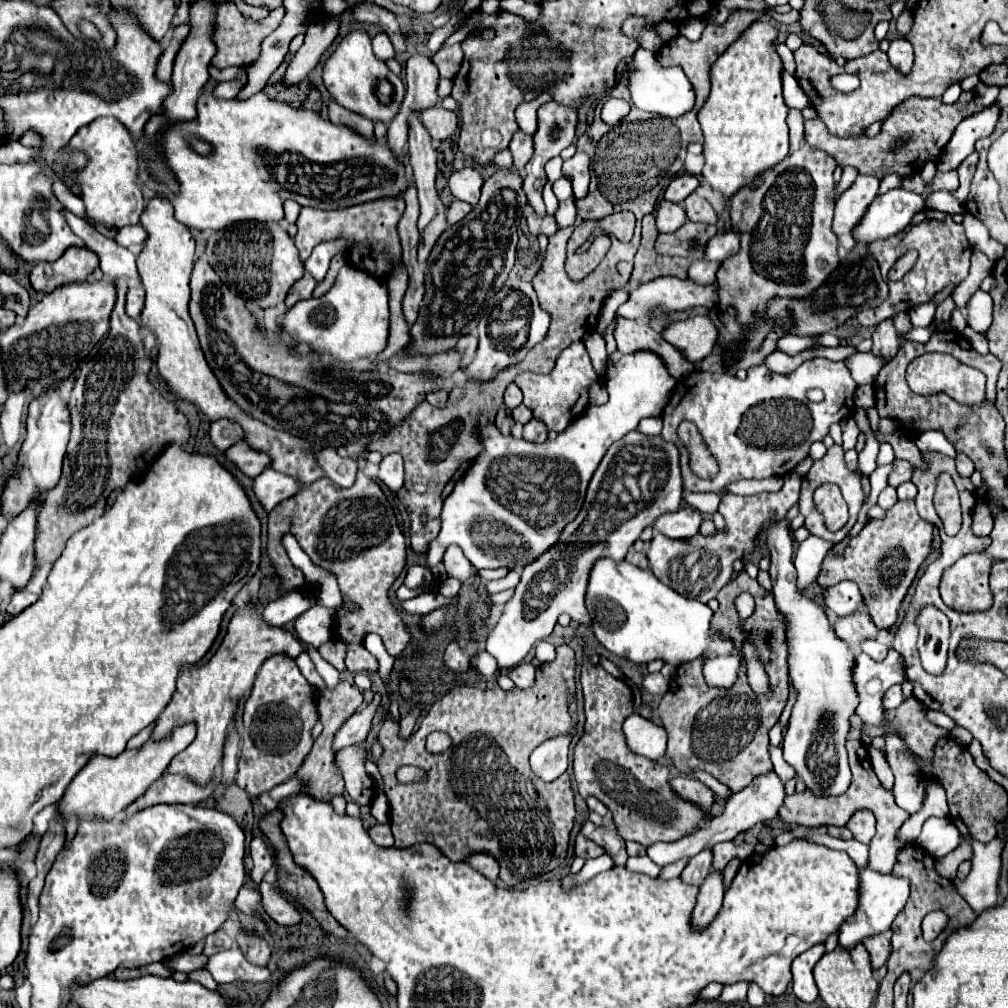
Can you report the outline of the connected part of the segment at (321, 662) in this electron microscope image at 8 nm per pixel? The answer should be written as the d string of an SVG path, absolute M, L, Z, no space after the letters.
M306 645L306 653L310 655L312 663L316 665L316 671L320 673L320 677L324 679L326 689L334 689L334 687L338 685L338 681L340 681L340 673L338 673L338 669L336 669L334 665L330 665L330 663L328 663L320 653L318 653L318 649L316 649L316 647Z

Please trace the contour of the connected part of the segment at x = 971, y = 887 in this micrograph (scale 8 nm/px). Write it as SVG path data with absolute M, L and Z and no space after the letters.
M992 839L990 843L972 841L974 857L972 871L966 881L954 879L958 891L966 895L968 905L976 915L992 909L998 899L998 877L1000 877L1000 855L1004 841Z

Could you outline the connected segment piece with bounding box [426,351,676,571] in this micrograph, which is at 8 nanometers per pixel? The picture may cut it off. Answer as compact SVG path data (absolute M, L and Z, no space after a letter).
M614 351L612 355L608 355L608 369L604 380L609 395L608 403L588 407L566 431L558 433L554 441L534 445L526 443L524 439L516 441L512 437L504 437L494 425L482 427L480 435L484 441L484 451L478 455L478 459L472 463L466 475L456 483L454 491L446 497L442 507L442 531L428 547L426 565L430 569L436 567L442 561L442 555L448 549L448 545L462 547L464 555L478 571L496 569L504 565L508 569L522 569L526 563L534 561L540 555L540 551L556 543L562 527L568 521L572 521L580 511L588 481L598 469L608 447L620 441L626 433L634 431L640 419L658 417L670 401L674 385L676 379L668 373L666 363L662 363L662 359L656 353L636 351L632 355L624 355L620 351Z

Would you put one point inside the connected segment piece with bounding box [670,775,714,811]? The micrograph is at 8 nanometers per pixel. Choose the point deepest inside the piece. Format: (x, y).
(690, 788)

